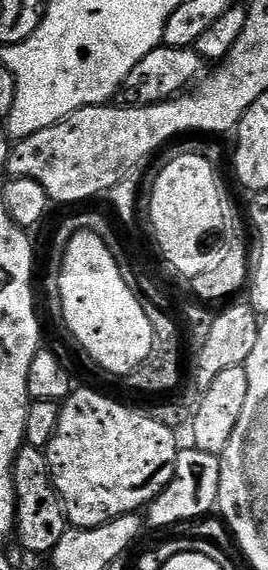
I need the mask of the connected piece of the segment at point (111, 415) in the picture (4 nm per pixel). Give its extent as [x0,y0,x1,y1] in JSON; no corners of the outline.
[47,388,178,530]

